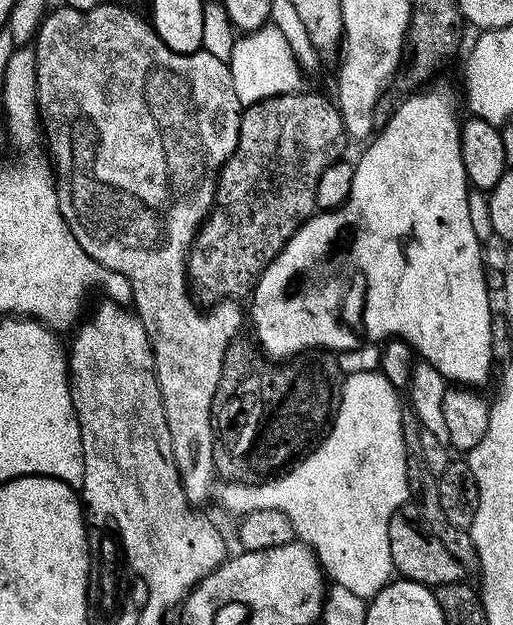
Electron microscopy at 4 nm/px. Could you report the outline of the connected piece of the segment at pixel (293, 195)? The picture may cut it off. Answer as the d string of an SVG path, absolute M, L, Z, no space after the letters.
M297 92L295 94L279 94L273 98L267 98L261 102L247 107L240 115L240 131L238 132L238 144L234 152L226 160L226 164L220 170L220 176L216 179L216 201L212 207L212 213L204 220L204 225L200 227L200 232L192 242L192 248L188 251L188 280L190 283L191 293L195 301L200 304L215 304L225 300L240 300L251 295L256 288L256 282L262 276L262 272L282 252L282 248L298 232L298 228L307 218L311 218L317 213L315 202L315 192L318 189L318 180L322 177L322 172L334 162L341 161L345 157L344 145L350 142L347 134L344 132L344 121L340 115L339 105L331 97L324 94L304 94Z

